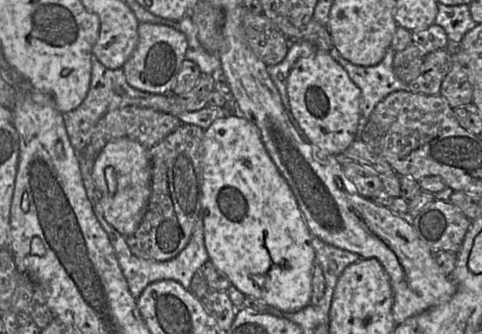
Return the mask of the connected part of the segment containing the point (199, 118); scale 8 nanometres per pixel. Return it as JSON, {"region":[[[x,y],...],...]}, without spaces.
{"region":[[[94,55],[92,58],[92,72],[89,91],[83,102],[74,110],[63,113],[66,131],[72,146],[77,153],[83,153],[90,143],[91,135],[99,120],[108,112],[124,106],[148,107],[176,116],[182,123],[197,125],[206,130],[215,120],[231,116],[224,107],[206,106],[199,111],[184,111],[175,103],[173,97],[167,94],[153,94],[132,87],[126,80],[122,68],[109,69]]]}

